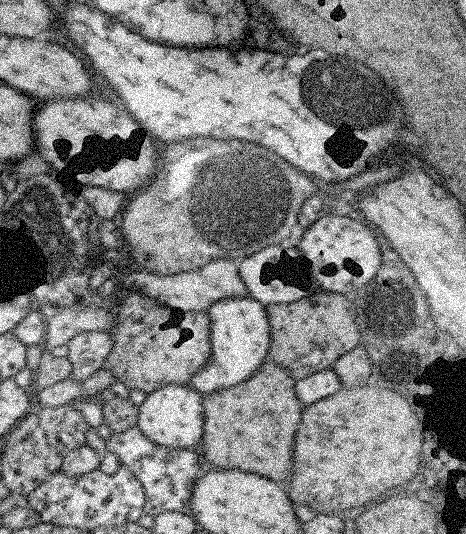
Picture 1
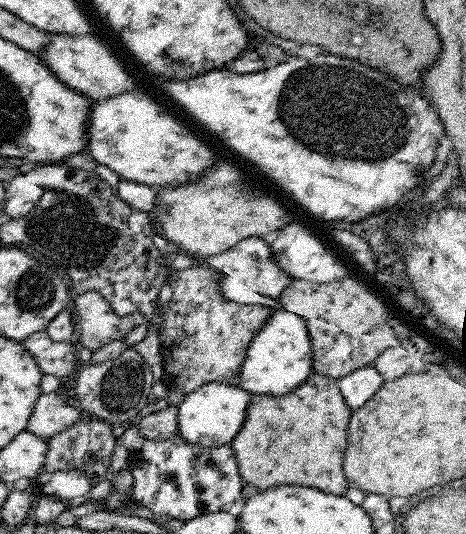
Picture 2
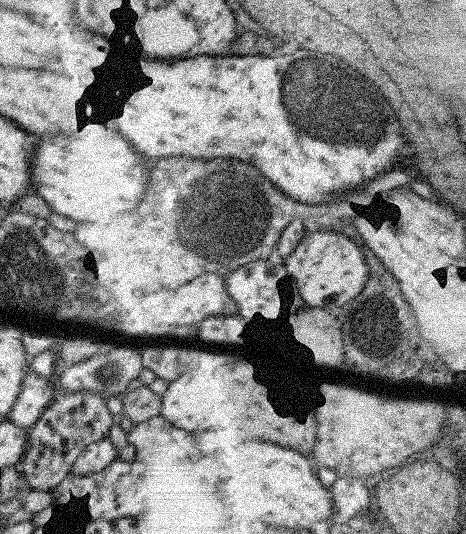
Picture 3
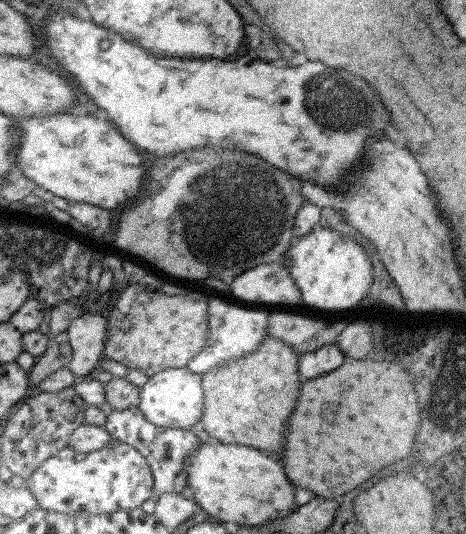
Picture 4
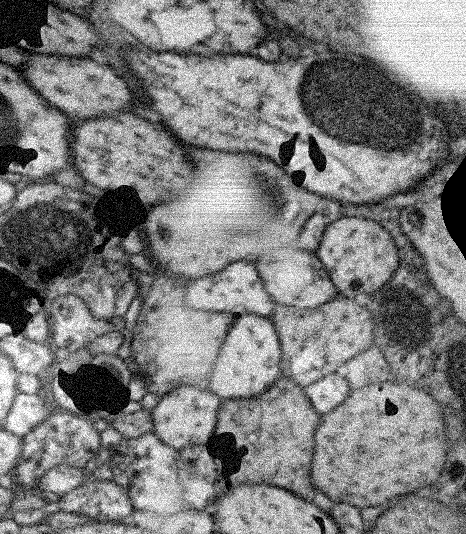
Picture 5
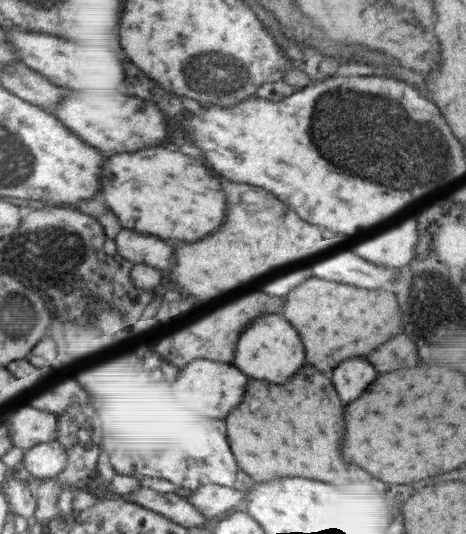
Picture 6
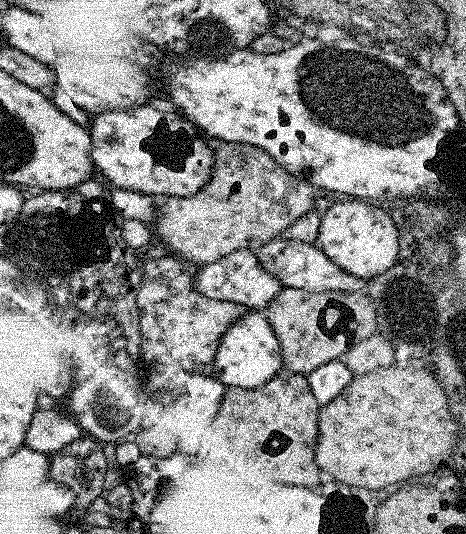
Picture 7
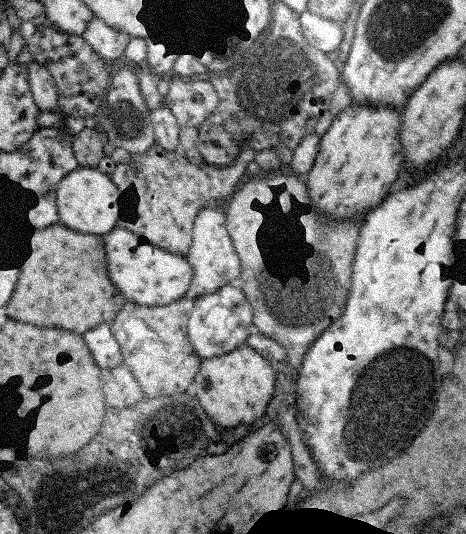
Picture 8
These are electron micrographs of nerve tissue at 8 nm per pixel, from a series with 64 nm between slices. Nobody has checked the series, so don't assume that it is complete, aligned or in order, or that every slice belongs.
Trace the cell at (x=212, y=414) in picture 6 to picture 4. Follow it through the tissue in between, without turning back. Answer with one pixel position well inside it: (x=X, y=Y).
(x=173, y=399)

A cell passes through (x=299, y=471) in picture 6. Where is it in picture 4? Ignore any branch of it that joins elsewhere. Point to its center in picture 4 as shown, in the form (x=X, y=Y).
(x=246, y=400)

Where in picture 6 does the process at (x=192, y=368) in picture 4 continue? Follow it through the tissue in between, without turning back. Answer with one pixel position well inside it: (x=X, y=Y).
(x=269, y=351)

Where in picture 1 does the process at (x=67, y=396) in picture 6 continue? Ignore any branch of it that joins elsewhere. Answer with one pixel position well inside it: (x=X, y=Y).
(x=11, y=403)

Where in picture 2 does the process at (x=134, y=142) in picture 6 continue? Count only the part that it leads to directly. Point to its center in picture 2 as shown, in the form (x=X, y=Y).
(x=101, y=65)

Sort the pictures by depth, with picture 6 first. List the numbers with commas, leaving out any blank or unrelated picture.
6, 7, 2, 5, 8, 3, 1, 4

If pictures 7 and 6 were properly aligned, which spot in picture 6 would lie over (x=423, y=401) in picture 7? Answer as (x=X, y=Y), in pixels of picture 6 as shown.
(x=443, y=399)

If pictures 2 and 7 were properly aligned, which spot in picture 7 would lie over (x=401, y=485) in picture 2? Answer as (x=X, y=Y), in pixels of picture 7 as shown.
(x=364, y=478)

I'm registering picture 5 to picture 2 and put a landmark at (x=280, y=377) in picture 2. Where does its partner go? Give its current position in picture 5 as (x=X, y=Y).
(x=255, y=384)

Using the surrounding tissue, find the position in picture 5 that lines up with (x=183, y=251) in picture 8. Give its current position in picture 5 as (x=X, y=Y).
(x=221, y=318)

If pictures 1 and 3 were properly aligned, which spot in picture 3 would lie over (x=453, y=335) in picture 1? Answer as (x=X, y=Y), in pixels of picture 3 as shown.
(x=434, y=350)

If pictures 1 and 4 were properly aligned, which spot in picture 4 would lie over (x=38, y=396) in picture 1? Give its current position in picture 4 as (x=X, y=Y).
(x=41, y=381)

